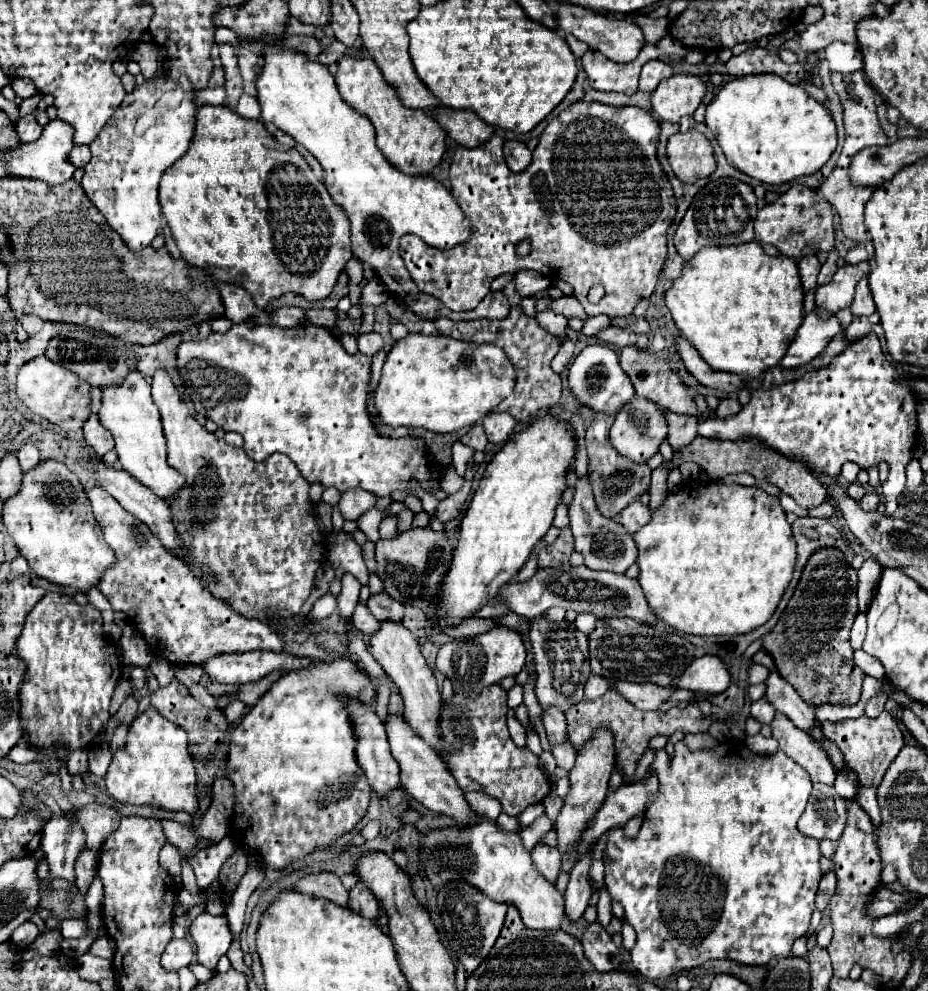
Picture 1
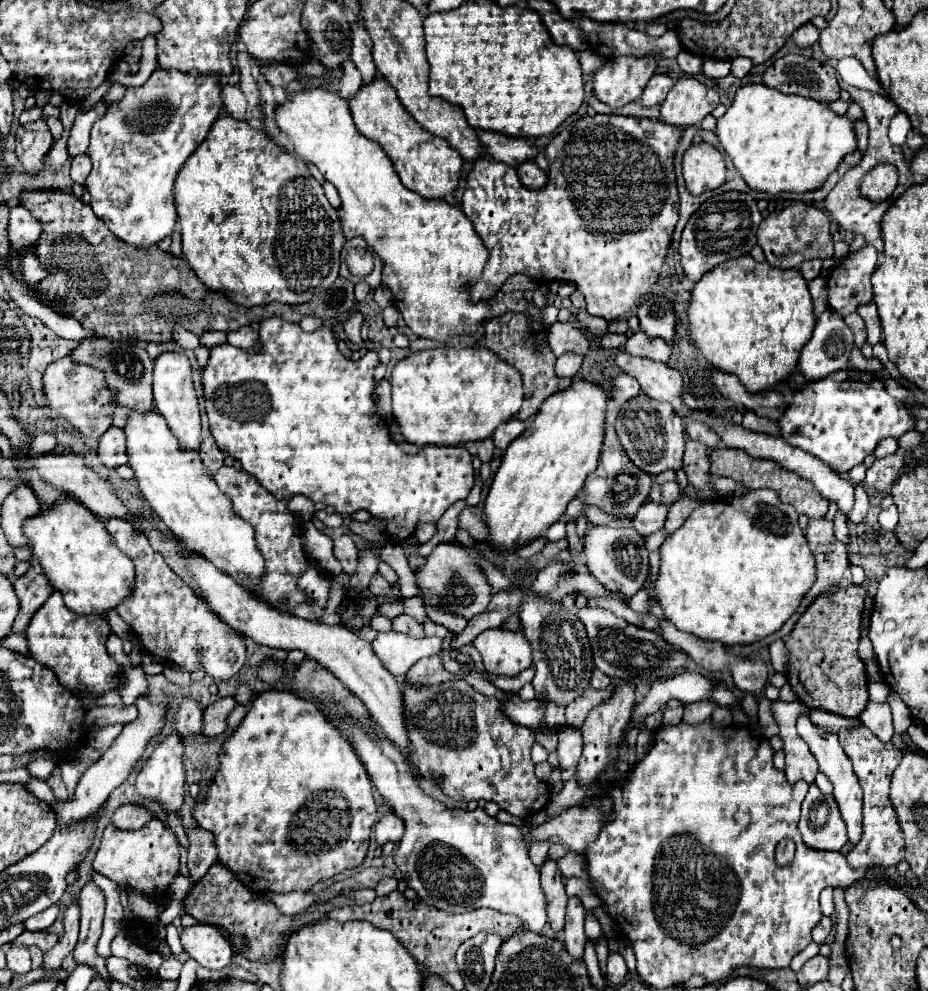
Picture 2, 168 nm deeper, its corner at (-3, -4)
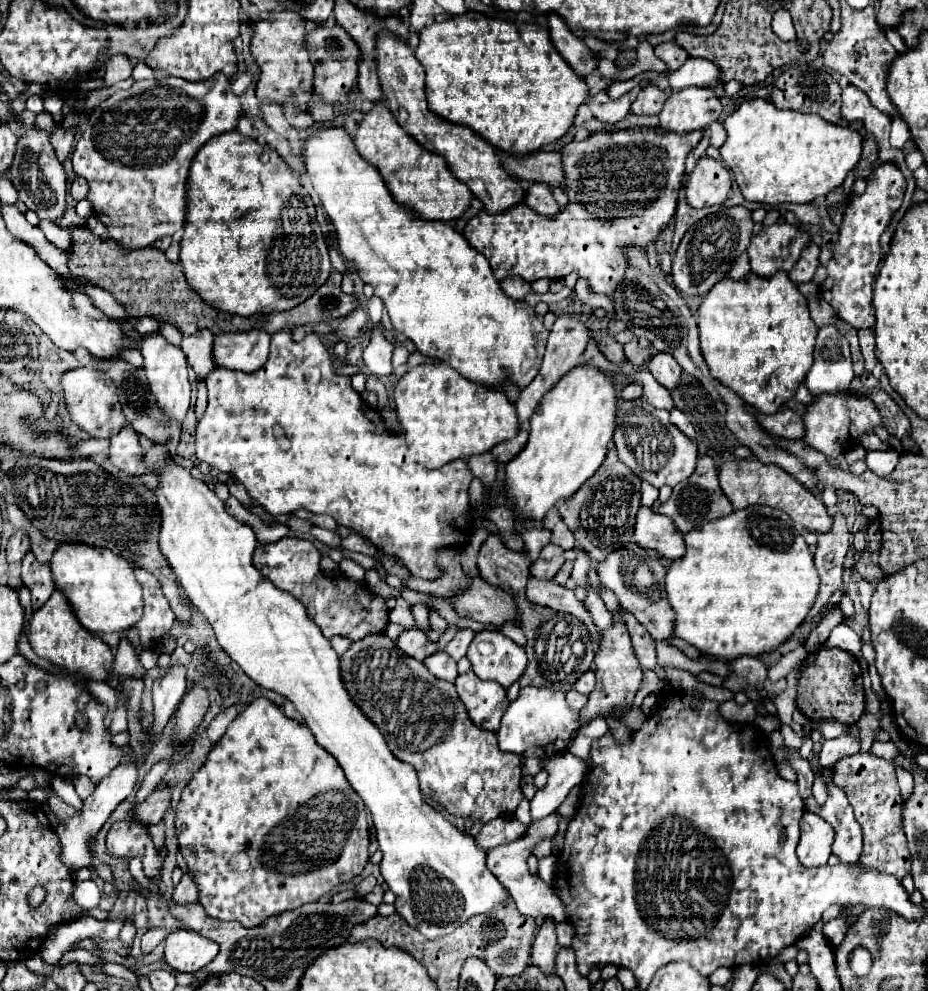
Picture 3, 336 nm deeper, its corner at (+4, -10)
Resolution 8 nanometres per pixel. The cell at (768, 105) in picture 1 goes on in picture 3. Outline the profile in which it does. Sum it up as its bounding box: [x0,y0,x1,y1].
[719,100,861,204]

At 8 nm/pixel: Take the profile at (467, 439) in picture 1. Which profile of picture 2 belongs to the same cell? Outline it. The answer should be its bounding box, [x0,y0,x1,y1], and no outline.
[462,438,494,462]

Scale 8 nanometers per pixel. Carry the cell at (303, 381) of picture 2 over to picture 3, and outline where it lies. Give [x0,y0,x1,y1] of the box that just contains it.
[195,330,473,580]

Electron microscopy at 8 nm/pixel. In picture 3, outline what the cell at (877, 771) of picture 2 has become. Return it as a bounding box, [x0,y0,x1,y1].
[833,752,911,882]

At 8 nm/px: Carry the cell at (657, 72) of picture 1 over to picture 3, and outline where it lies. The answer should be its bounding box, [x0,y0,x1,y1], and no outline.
[631,84,667,116]

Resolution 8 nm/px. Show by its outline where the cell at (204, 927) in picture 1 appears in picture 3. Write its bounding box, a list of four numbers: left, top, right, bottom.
[165,930,219,972]

